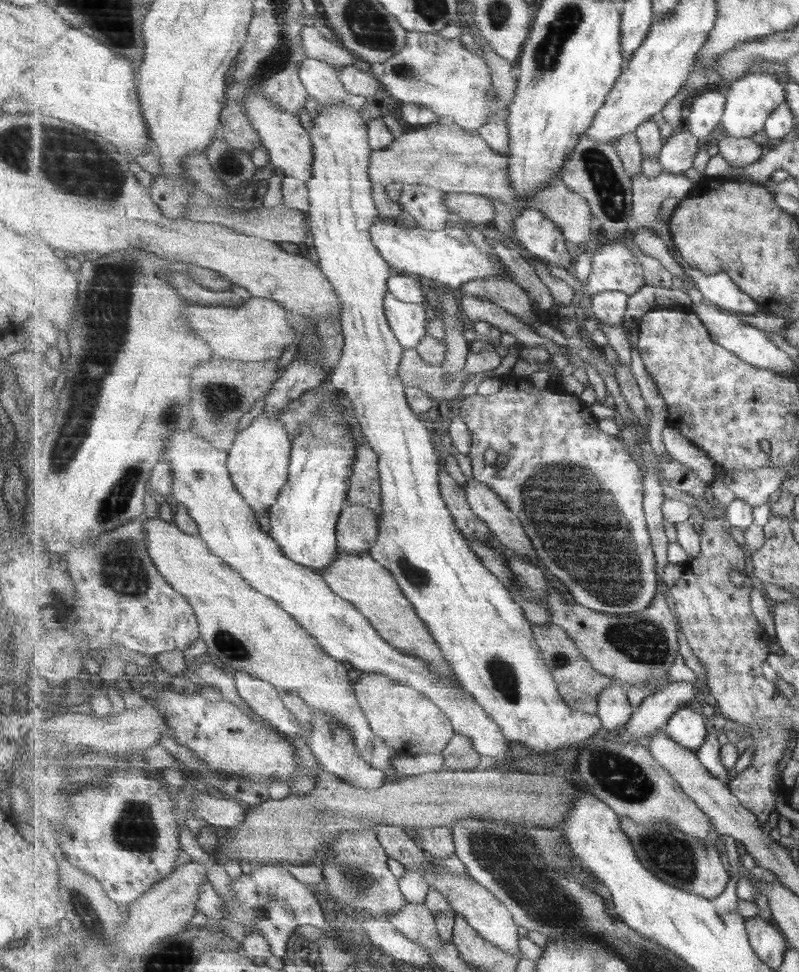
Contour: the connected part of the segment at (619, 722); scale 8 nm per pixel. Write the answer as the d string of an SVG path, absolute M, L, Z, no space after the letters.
M609 686L599 695L598 716L608 731L624 732L635 711L630 693L623 692L621 686Z

